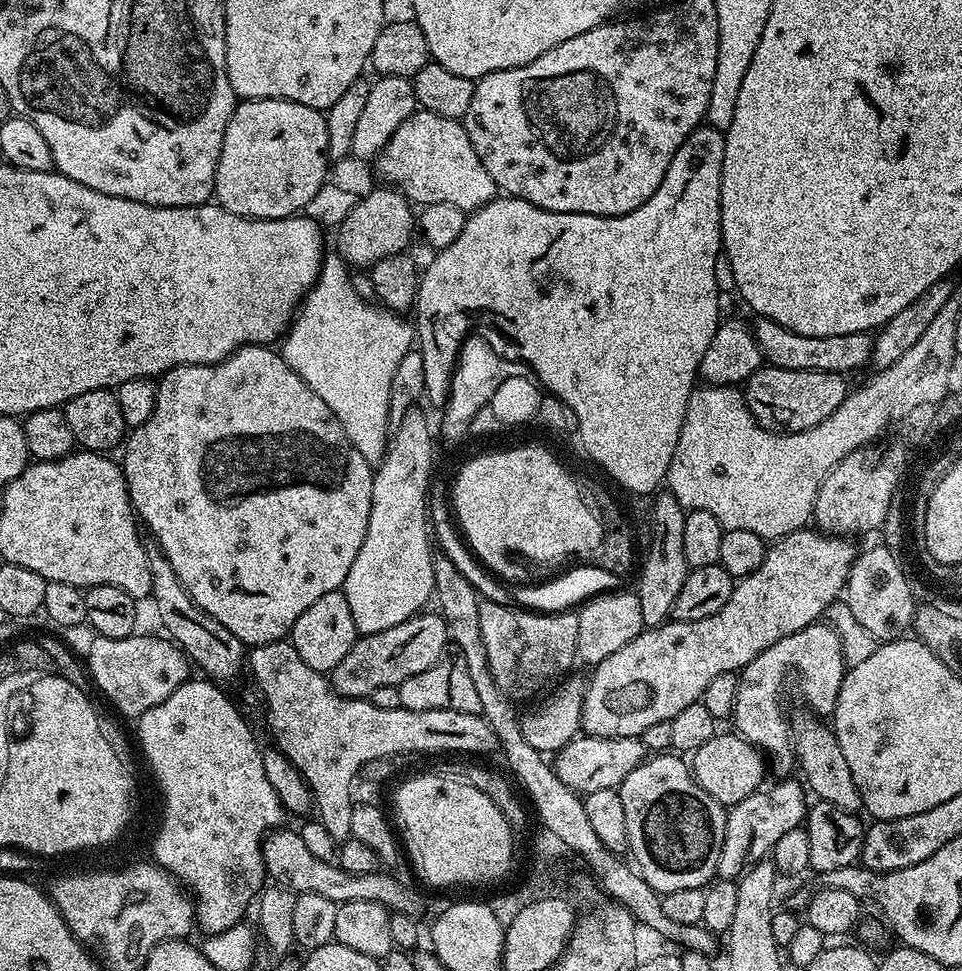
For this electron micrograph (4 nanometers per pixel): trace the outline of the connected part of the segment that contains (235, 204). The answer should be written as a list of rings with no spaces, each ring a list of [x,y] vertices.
[[[240,100],[236,109],[232,111],[232,117],[226,126],[226,134],[222,142],[222,154],[218,158],[214,200],[230,214],[249,216],[255,220],[285,220],[288,216],[303,213],[305,206],[310,202],[310,198],[314,198],[314,194],[318,194],[318,190],[329,179],[328,164],[330,165],[330,157],[328,154],[328,135],[326,134],[326,116],[321,109],[302,106],[293,100]]]

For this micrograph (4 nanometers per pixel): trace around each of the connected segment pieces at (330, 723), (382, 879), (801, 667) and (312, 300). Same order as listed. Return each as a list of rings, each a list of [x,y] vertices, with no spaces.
[[[287,639],[255,645],[247,653],[246,668],[248,672],[252,671],[252,680],[264,699],[264,712],[268,715],[268,728],[276,739],[273,740],[275,747],[304,775],[304,781],[312,792],[315,811],[320,811],[318,819],[326,826],[326,831],[330,838],[334,838],[337,846],[347,844],[353,839],[350,826],[353,805],[351,786],[372,759],[403,752],[488,752],[498,744],[489,721],[474,712],[459,712],[453,708],[406,710],[399,707],[394,710],[378,710],[371,699],[340,696],[332,688],[329,677],[306,666],[298,650],[294,650]]]
[[[279,828],[270,832],[263,842],[263,862],[267,877],[277,885],[292,893],[322,894],[322,898],[330,898],[337,906],[346,902],[378,902],[383,908],[392,912],[401,912],[407,916],[419,917],[424,904],[420,896],[412,888],[407,888],[400,880],[387,876],[384,870],[370,874],[350,874],[340,868],[339,863],[314,858],[306,842],[302,842],[299,831]]]
[[[817,622],[774,642],[754,662],[750,662],[739,673],[736,706],[731,719],[736,720],[735,731],[744,740],[749,740],[759,748],[765,757],[777,768],[780,774],[788,774],[794,768],[794,737],[790,731],[789,717],[784,717],[784,708],[780,705],[780,691],[784,688],[784,679],[788,676],[788,667],[796,668],[800,675],[800,692],[817,717],[831,714],[838,702],[838,690],[844,681],[846,665],[844,651],[838,634],[827,622]]]
[[[339,254],[325,255],[320,265],[320,277],[316,280],[316,284],[311,288],[304,297],[294,319],[292,327],[288,329],[283,337],[282,355],[284,361],[290,366],[290,370],[294,370],[294,374],[298,374],[306,382],[306,386],[310,386],[310,390],[314,390],[314,394],[318,394],[318,398],[322,398],[322,402],[326,402],[326,406],[330,406],[330,410],[338,418],[338,422],[342,426],[342,430],[346,434],[346,438],[350,438],[350,442],[354,446],[354,450],[358,450],[358,454],[362,454],[362,458],[366,458],[366,462],[373,466],[379,464],[385,454],[390,441],[390,421],[388,418],[388,407],[390,406],[390,386],[394,382],[394,370],[398,370],[398,362],[402,362],[402,358],[406,358],[408,352],[414,348],[414,328],[411,323],[408,324],[403,315],[395,312],[389,312],[387,308],[373,301],[364,301],[354,292],[354,286],[349,280],[350,268],[345,264],[344,259]]]

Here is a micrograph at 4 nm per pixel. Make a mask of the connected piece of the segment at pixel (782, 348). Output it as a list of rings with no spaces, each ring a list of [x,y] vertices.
[[[757,319],[754,324],[756,341],[760,353],[771,367],[782,370],[818,370],[819,372],[838,372],[849,374],[855,368],[867,365],[872,359],[872,332],[858,334],[830,334],[829,336],[807,336],[794,334],[773,320]]]

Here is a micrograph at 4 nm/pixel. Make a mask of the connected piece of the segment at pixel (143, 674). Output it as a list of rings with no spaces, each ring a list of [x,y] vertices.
[[[133,634],[126,638],[106,638],[93,635],[92,641],[88,644],[88,660],[86,659],[86,668],[90,673],[91,683],[96,688],[100,687],[101,694],[122,715],[132,716],[132,718],[139,718],[142,714],[146,714],[146,710],[158,706],[158,702],[166,702],[166,698],[170,698],[170,694],[174,694],[174,690],[178,690],[178,686],[182,686],[190,676],[188,672],[190,660],[172,640],[168,638],[159,640],[156,636],[140,635]]]

